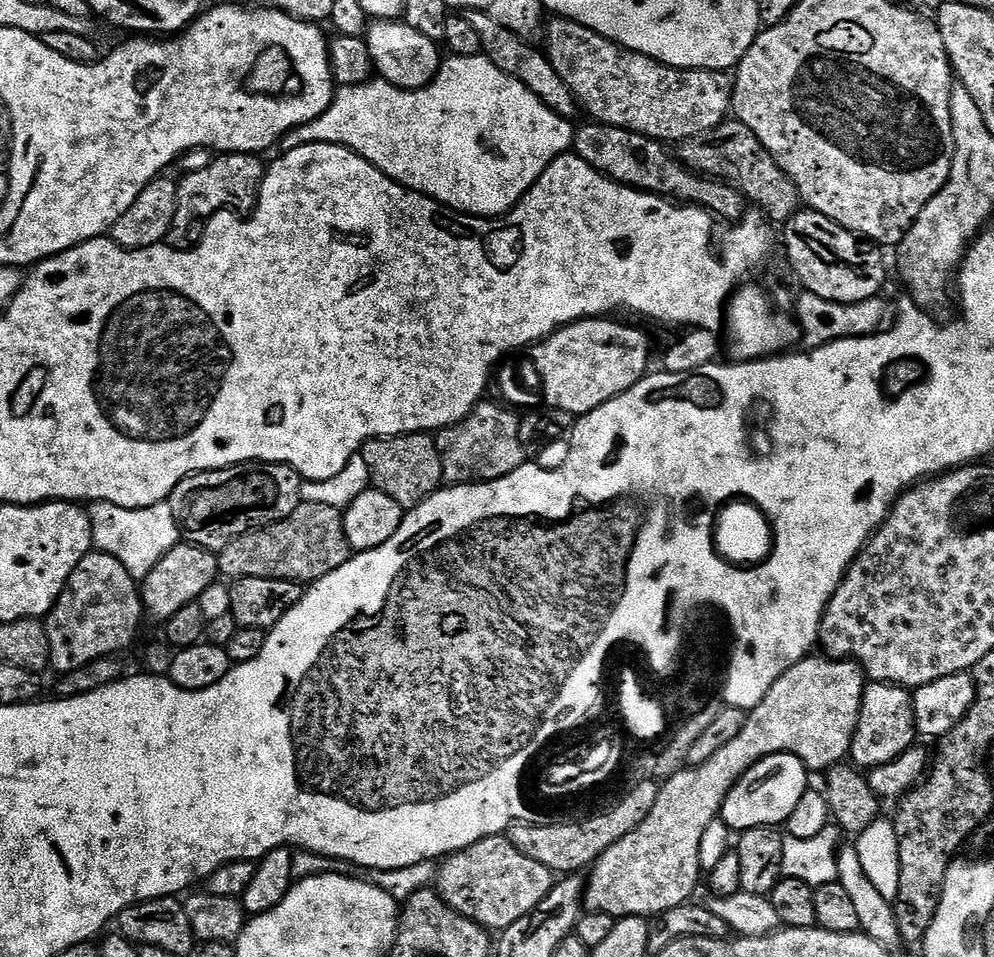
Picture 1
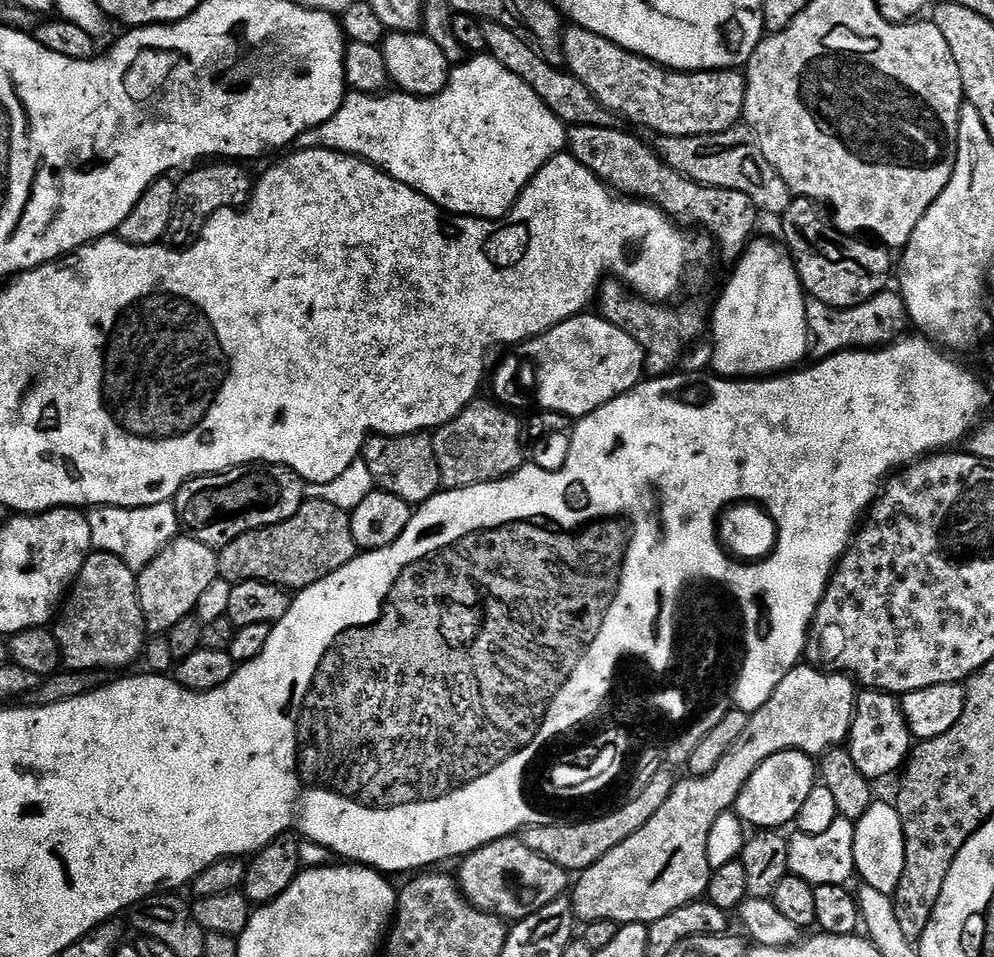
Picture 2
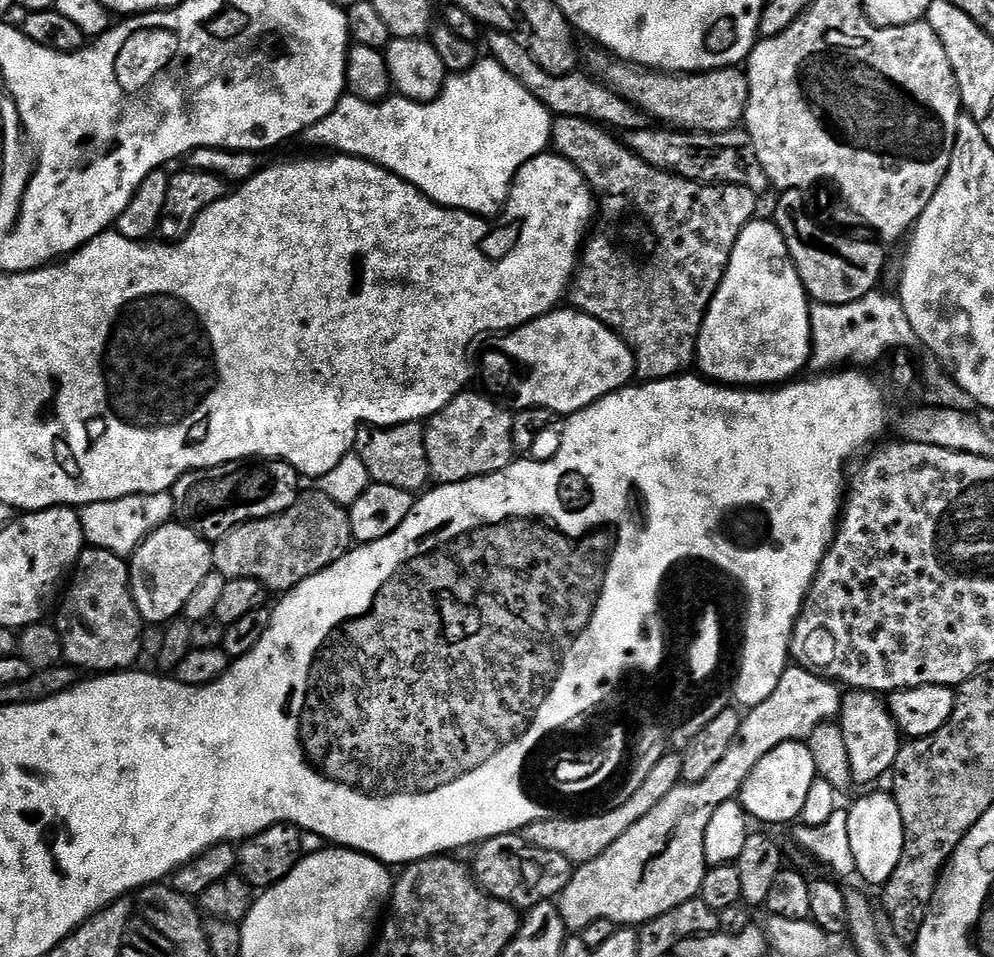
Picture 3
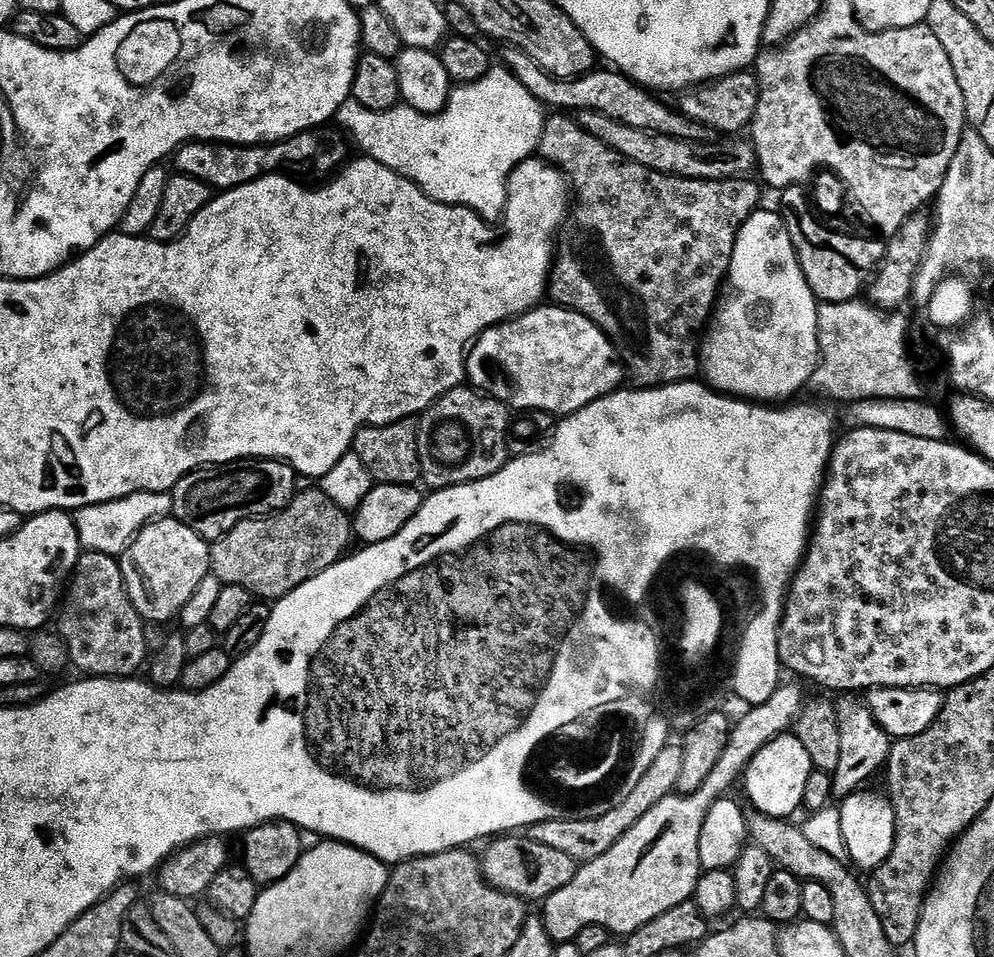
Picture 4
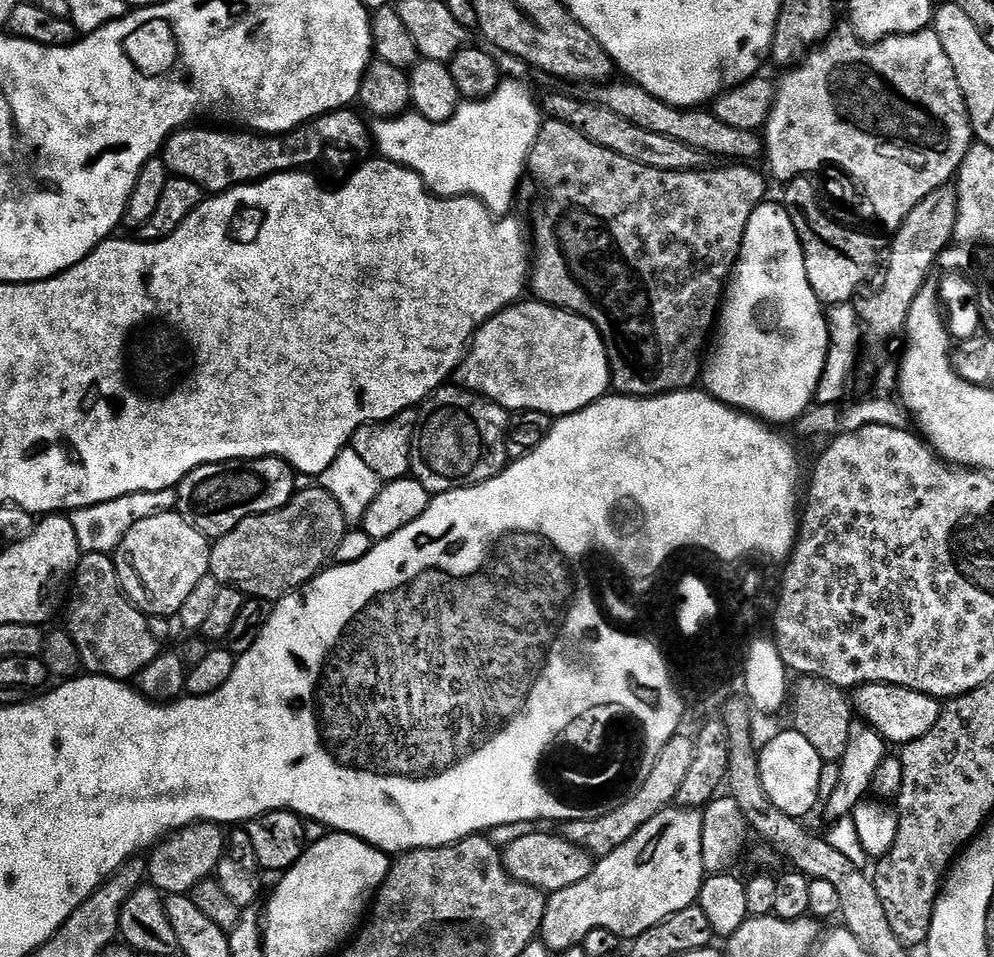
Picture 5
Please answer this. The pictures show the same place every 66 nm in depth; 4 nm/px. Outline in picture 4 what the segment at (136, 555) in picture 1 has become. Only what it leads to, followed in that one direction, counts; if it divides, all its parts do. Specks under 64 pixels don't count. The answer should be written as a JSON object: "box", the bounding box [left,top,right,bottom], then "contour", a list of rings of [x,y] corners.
{"box":[74,492,172,557],"contour":[[[135,492],[126,498],[75,509],[74,519],[80,547],[84,552],[101,552],[107,556],[123,557],[131,548],[132,539],[146,525],[165,519],[171,511],[172,497],[166,492]]]}

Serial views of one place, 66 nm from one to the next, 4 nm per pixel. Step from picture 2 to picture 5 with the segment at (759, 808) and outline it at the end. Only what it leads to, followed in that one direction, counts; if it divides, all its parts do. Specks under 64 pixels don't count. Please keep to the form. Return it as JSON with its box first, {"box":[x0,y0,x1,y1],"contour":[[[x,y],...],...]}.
{"box":[759,731,825,818],"contour":[[[787,731],[778,733],[765,748],[759,749],[760,782],[765,795],[778,810],[782,810],[782,814],[804,818],[818,800],[819,772],[825,761],[820,759],[814,746],[802,738],[802,734]]]}

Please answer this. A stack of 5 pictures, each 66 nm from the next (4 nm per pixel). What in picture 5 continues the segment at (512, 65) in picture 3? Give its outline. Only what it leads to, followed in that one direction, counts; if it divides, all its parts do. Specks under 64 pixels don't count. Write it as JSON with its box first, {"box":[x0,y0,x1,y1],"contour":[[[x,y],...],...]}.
{"box":[590,82,762,162],"contour":[[[631,82],[624,84],[601,83],[590,93],[597,104],[609,108],[626,122],[634,122],[634,126],[642,126],[642,130],[651,130],[653,134],[666,134],[666,138],[674,138],[674,142],[683,142],[685,146],[694,146],[694,150],[702,150],[710,158],[725,156],[728,162],[752,162],[762,152],[762,140],[756,132],[738,130],[734,126],[726,126],[708,110],[681,110],[654,98],[642,86]]]}

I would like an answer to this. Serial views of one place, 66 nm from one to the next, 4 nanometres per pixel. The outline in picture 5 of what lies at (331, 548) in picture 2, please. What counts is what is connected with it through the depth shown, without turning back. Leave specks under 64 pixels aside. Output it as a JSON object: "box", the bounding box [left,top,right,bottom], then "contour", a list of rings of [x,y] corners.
{"box":[208,486,342,602],"contour":[[[319,486],[301,487],[284,508],[246,518],[242,522],[238,522],[238,526],[234,526],[234,530],[219,537],[211,545],[212,553],[208,571],[221,586],[236,588],[248,598],[257,596],[260,600],[275,602],[280,597],[288,595],[289,592],[301,588],[303,584],[307,584],[325,567],[324,559],[327,556],[329,559],[330,554],[335,553],[342,535],[342,528],[336,525],[339,511],[338,502],[334,502],[334,498],[324,488]]]}

